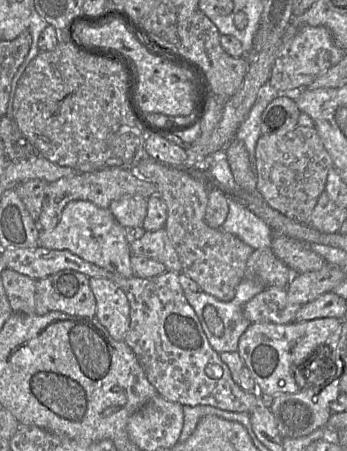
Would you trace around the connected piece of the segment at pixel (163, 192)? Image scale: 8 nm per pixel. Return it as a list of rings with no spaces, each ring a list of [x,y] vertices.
[[[149,156],[135,166],[135,172],[157,185],[157,195],[166,204],[164,228],[178,253],[182,272],[195,281],[201,291],[223,302],[233,300],[236,288],[245,278],[247,260],[254,249],[221,228],[211,228],[206,224],[208,187],[194,179],[183,167],[168,166]]]

